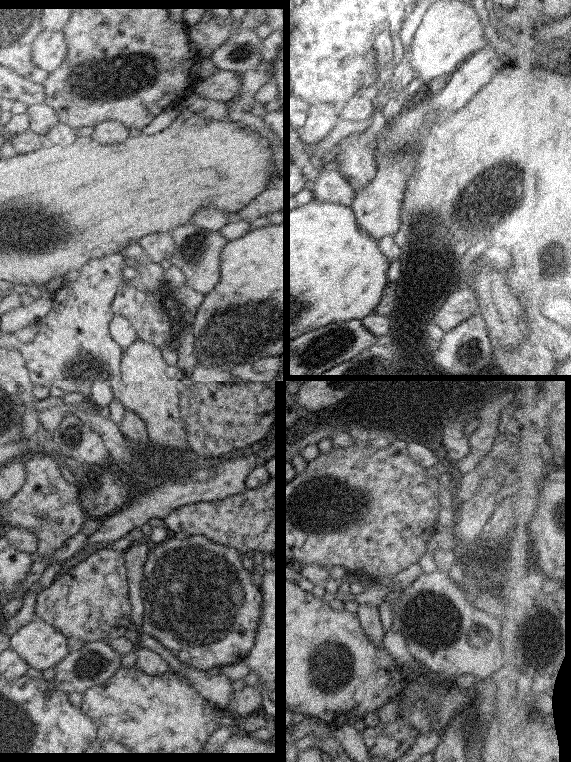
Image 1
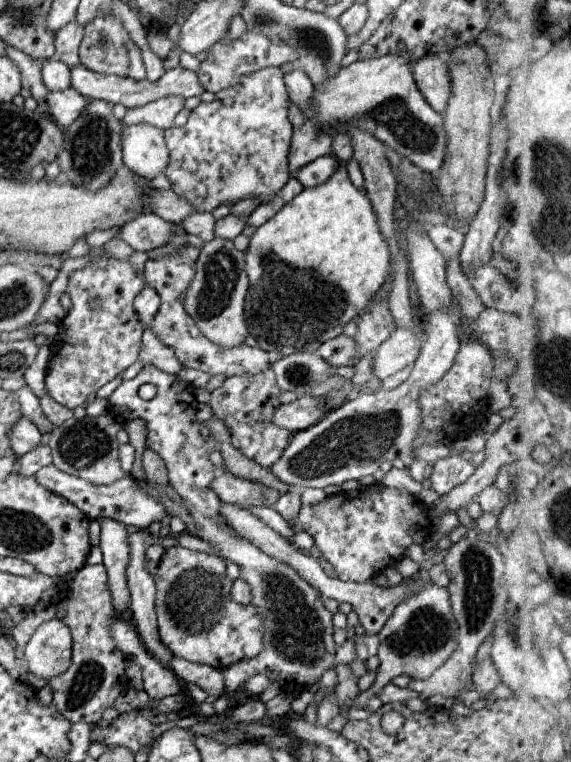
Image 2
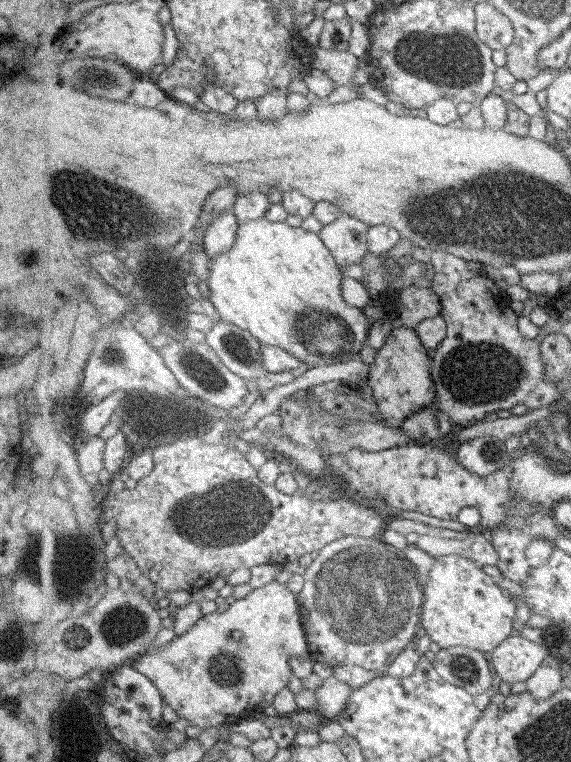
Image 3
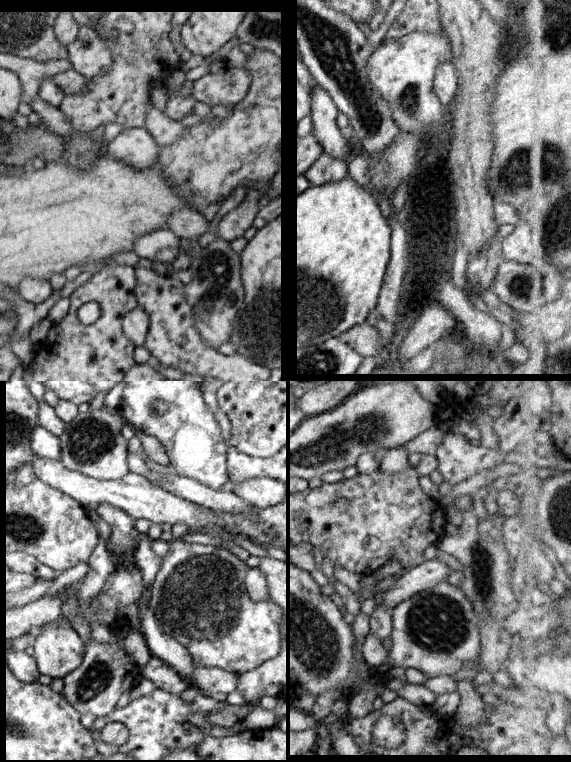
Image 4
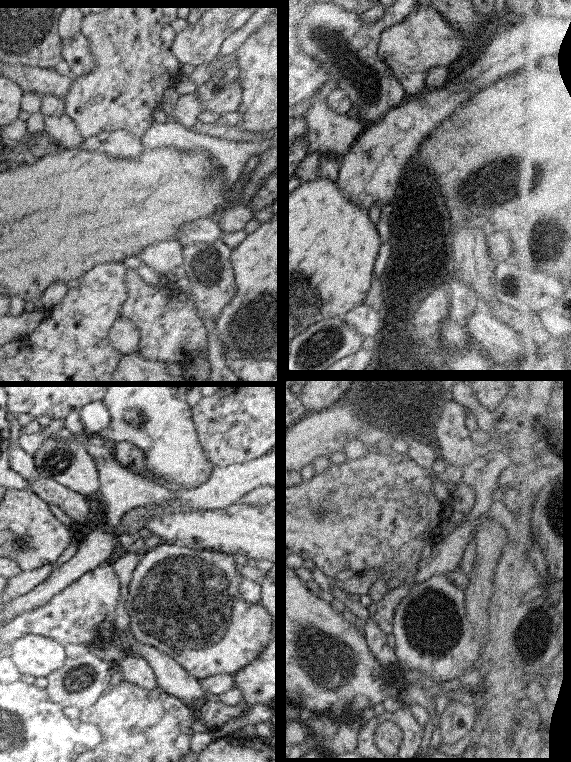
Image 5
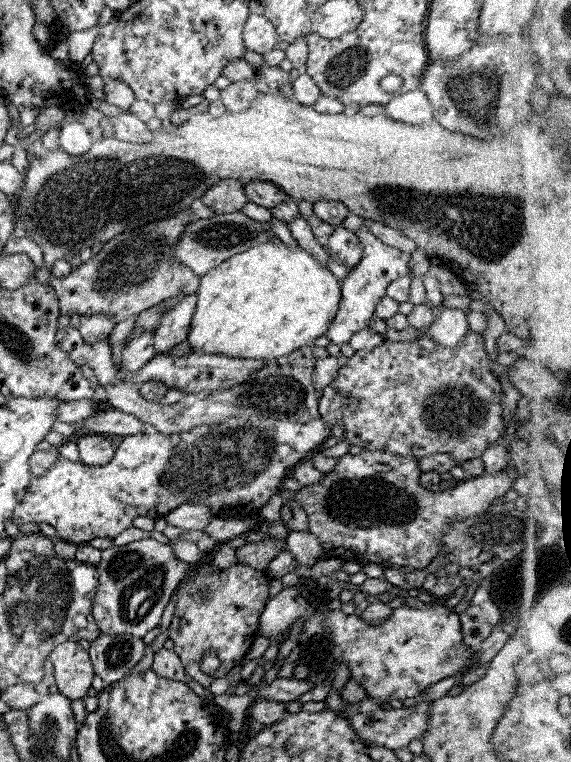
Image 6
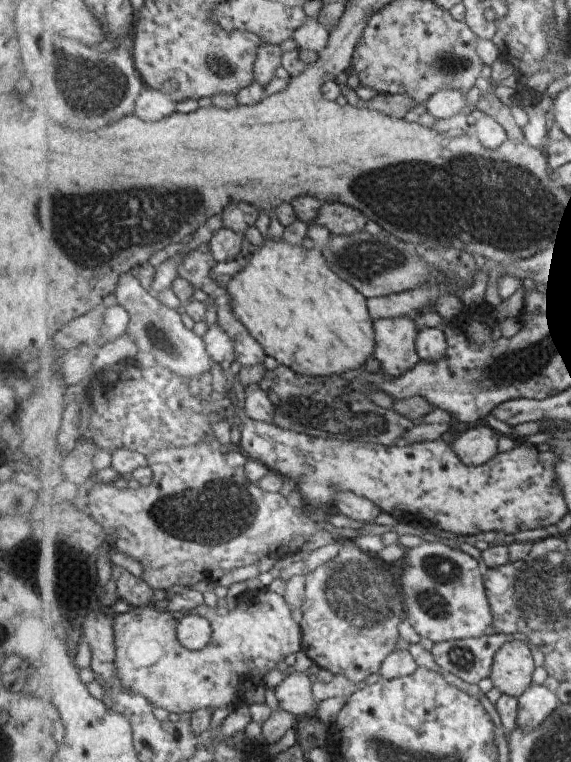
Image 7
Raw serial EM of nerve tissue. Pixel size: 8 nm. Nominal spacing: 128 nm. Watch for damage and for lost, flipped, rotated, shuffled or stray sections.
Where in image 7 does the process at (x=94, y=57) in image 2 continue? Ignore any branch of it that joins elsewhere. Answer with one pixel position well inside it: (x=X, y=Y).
(x=481, y=16)

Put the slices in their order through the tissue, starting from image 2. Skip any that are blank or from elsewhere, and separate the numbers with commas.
2, 4, 5, 1, 3, 7, 6

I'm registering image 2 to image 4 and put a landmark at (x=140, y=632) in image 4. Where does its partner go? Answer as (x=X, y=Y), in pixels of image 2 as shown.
(x=135, y=635)

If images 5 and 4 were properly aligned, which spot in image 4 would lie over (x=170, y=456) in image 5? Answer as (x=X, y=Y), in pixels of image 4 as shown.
(x=191, y=443)

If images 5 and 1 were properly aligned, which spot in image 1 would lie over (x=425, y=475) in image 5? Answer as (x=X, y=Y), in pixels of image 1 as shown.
(x=418, y=474)

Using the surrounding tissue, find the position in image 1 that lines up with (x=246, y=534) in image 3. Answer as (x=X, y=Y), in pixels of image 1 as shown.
(x=311, y=526)

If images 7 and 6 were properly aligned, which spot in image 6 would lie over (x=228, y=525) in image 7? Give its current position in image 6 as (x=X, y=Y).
(x=341, y=516)

